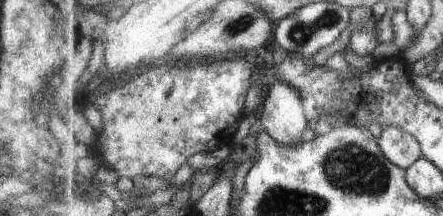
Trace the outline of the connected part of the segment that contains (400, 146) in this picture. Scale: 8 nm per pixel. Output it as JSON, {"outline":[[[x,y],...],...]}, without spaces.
{"outline":[[[389,126],[381,132],[379,146],[392,163],[407,169],[423,157],[422,146],[415,135],[409,134],[401,127]]]}

